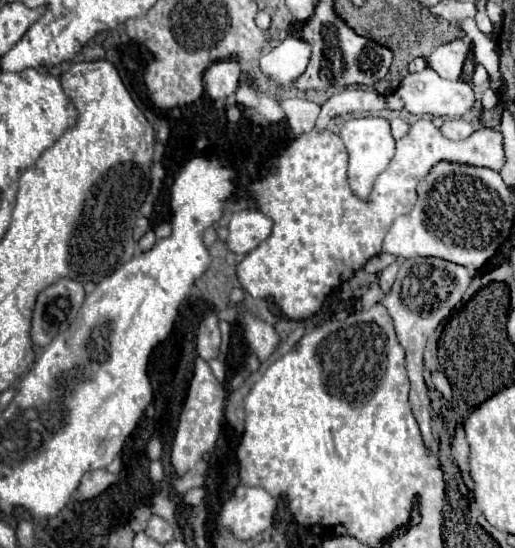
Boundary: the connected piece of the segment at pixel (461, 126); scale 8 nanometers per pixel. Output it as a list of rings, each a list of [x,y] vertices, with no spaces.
[[[445,120],[441,126],[441,134],[451,138],[451,140],[467,138],[471,132],[473,132],[473,126],[465,120]]]

